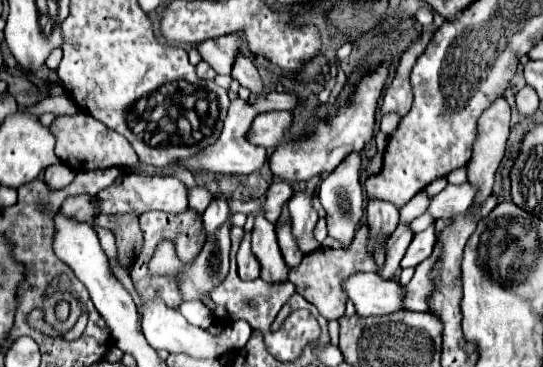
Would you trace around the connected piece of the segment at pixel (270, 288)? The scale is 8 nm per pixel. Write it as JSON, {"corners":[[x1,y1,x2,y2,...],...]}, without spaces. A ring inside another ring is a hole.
{"corners":[[234,226,231,229,230,269,226,280,212,292,212,302,216,304,216,320,220,322,234,322,234,320,246,320,254,330,266,332,280,312,282,304,288,302,288,298,296,292,292,282,265,282,261,278,253,281,244,281,238,278,236,272,236,250,240,246,240,240,244,236,243,228]]}

